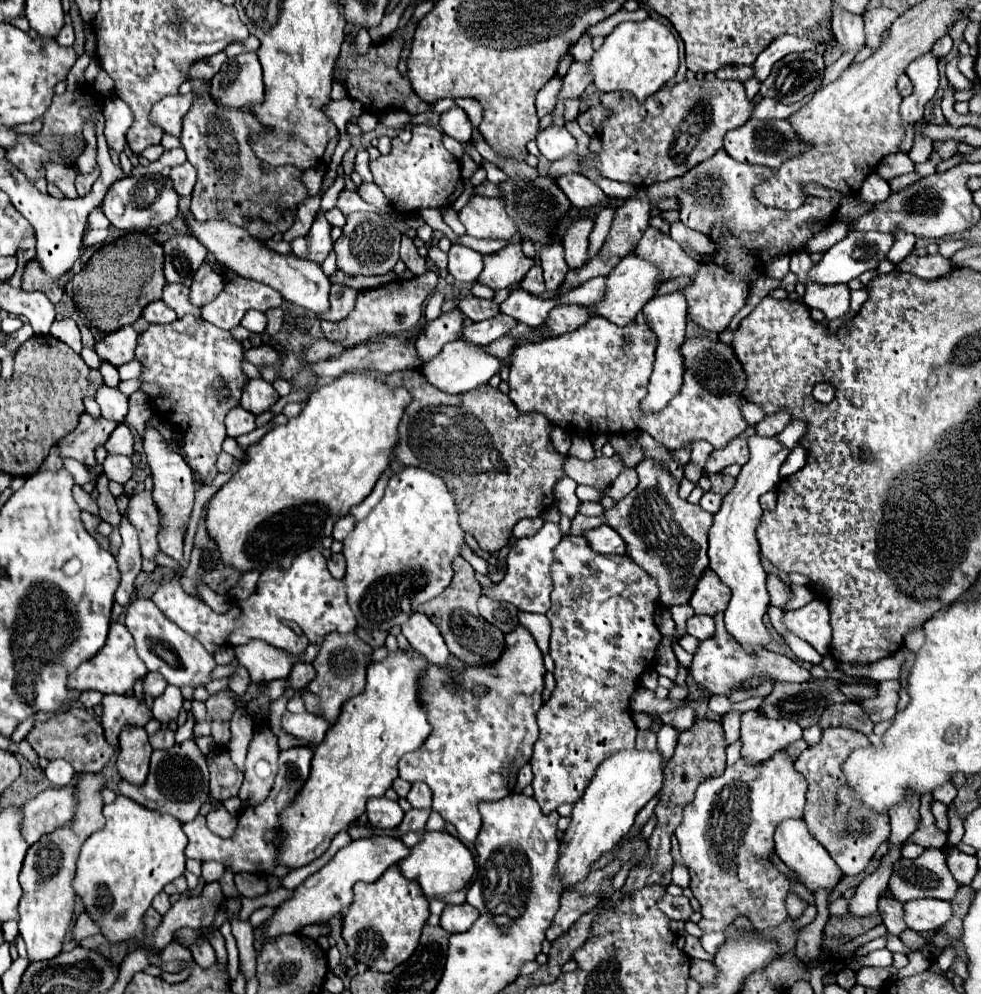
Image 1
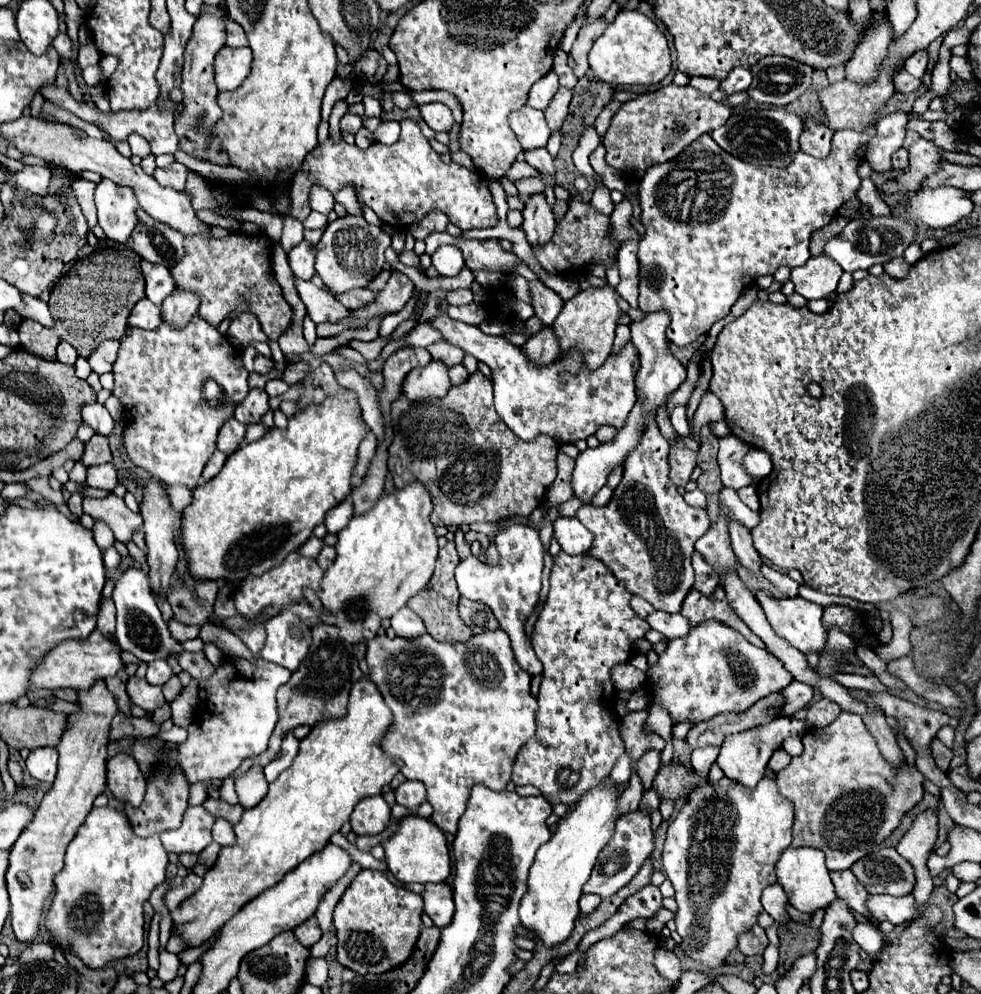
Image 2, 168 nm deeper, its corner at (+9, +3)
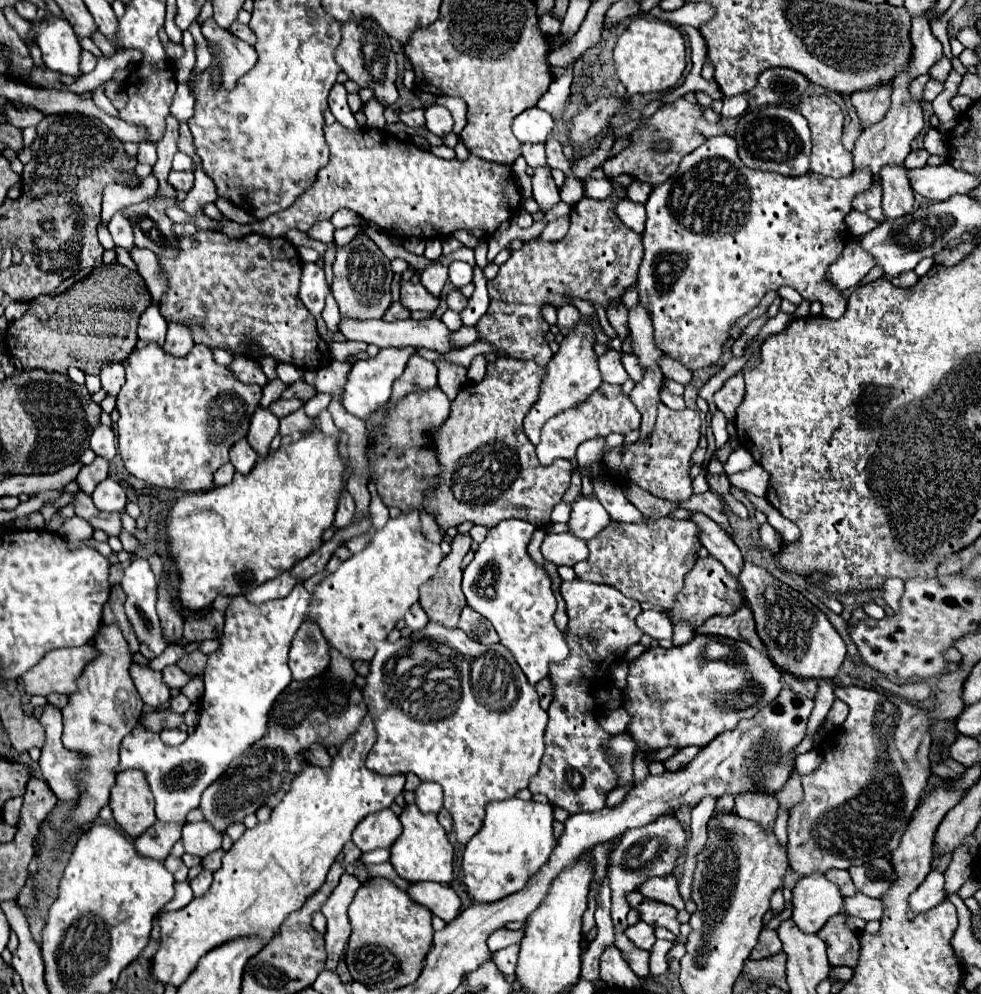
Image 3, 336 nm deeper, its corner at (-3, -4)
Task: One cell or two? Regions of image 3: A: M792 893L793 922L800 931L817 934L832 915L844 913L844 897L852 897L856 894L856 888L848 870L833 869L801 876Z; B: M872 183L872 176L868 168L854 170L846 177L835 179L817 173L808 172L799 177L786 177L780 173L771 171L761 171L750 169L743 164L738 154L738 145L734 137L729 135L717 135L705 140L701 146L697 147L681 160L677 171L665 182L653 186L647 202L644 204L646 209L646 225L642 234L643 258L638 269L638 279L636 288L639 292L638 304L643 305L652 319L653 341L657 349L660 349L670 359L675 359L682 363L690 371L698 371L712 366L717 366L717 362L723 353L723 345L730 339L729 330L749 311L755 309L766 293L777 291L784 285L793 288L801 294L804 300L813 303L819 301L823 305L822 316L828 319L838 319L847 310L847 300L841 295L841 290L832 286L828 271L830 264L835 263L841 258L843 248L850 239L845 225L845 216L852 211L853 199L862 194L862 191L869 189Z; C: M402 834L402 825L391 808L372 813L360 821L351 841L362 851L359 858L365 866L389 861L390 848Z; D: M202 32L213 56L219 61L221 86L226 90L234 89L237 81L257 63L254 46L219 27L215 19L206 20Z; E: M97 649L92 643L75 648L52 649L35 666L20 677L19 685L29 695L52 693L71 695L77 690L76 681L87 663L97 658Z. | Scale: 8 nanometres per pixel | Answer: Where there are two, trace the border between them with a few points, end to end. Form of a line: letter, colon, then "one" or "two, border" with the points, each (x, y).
A: two, border (824, 873), (824, 876), (844, 896)
B: one
C: two, border (389, 849), (381, 845), (362, 853)
D: one
E: one

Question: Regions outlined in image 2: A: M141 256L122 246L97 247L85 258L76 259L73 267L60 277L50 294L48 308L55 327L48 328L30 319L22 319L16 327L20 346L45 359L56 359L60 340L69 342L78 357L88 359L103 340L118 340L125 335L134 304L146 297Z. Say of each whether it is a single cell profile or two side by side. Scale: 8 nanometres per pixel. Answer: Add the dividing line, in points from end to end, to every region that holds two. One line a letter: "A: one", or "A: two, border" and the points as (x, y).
A: one

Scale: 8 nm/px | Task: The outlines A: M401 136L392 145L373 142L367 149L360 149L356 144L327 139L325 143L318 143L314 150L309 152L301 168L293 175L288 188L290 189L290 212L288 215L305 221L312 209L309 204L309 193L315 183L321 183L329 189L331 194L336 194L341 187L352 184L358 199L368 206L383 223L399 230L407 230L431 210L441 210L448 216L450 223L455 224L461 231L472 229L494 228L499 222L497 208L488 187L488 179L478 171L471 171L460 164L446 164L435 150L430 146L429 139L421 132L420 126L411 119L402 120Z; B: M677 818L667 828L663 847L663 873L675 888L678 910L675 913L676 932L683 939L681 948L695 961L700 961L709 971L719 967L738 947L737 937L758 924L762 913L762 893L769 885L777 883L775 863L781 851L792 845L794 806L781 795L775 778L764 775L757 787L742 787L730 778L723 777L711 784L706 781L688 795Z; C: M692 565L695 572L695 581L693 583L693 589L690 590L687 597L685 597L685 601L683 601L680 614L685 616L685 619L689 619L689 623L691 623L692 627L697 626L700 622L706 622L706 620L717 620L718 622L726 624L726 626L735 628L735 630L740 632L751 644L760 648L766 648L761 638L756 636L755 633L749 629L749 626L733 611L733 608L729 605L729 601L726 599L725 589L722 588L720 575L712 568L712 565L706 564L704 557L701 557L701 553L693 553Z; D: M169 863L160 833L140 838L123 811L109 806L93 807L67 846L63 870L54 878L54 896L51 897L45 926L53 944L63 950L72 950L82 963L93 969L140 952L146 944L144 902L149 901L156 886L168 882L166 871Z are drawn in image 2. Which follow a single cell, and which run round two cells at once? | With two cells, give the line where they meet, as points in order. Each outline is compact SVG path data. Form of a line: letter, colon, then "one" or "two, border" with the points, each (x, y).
A: one
B: one
C: two, border (720, 585), (708, 595), (700, 593), (695, 588), (693, 589)
D: one

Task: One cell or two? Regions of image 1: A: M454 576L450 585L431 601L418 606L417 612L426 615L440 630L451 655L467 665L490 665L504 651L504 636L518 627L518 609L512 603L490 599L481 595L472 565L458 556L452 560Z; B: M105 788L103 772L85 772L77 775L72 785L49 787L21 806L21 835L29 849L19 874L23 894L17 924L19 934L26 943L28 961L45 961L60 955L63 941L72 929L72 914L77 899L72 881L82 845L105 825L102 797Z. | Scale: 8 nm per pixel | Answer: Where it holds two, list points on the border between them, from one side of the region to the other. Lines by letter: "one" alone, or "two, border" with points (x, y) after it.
A: two, border (481, 595), (477, 599), (476, 604), (478, 613), (505, 633)
B: two, border (73, 785), (74, 809), (71, 817), (62, 826), (58, 826), (45, 833), (29, 846)

